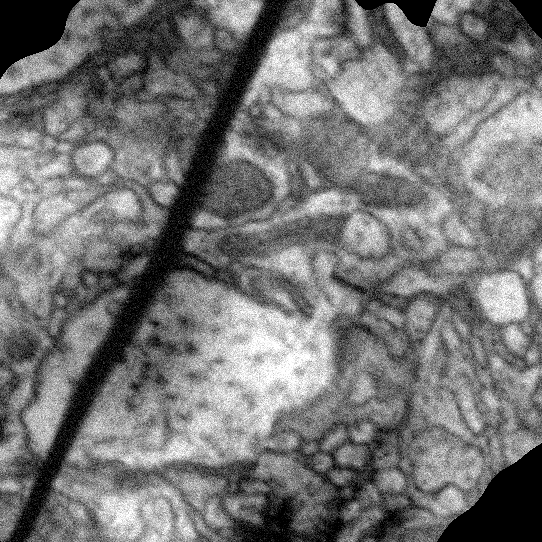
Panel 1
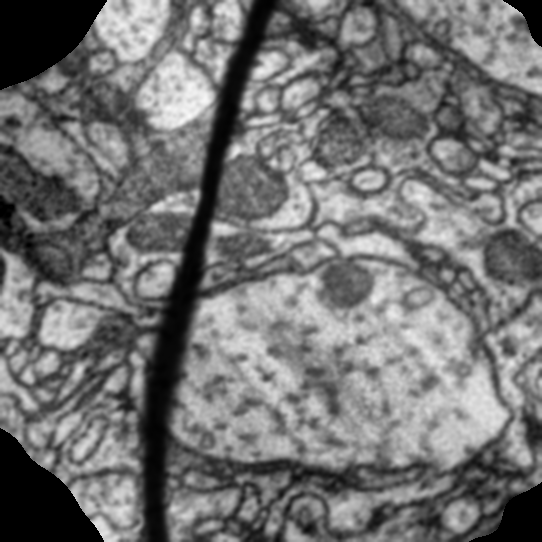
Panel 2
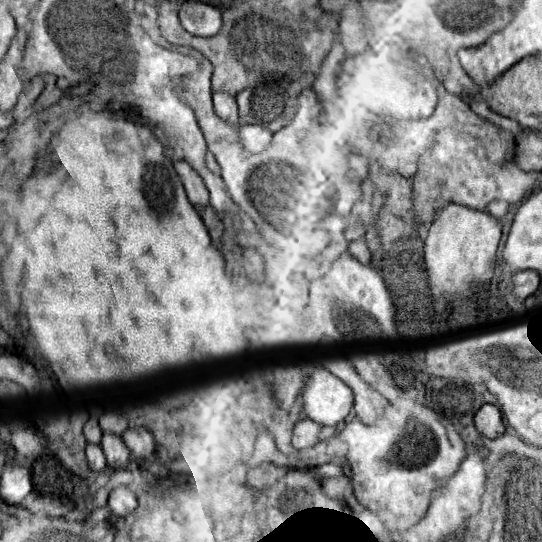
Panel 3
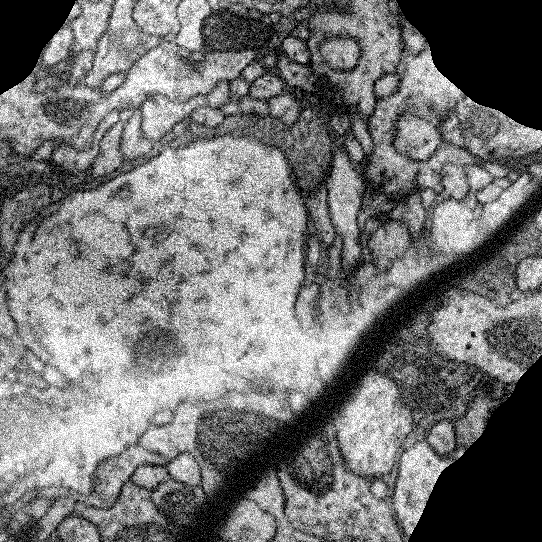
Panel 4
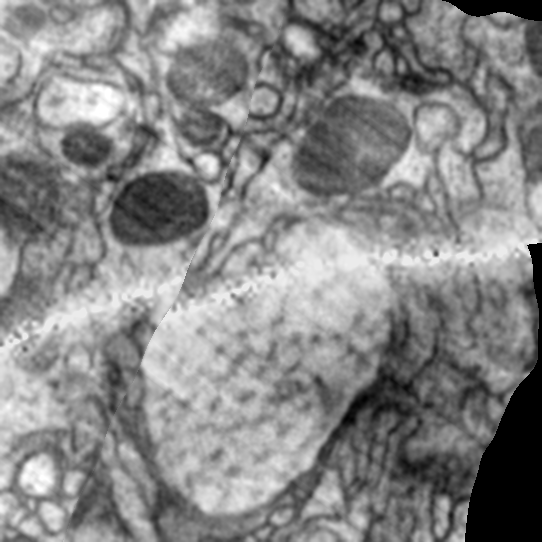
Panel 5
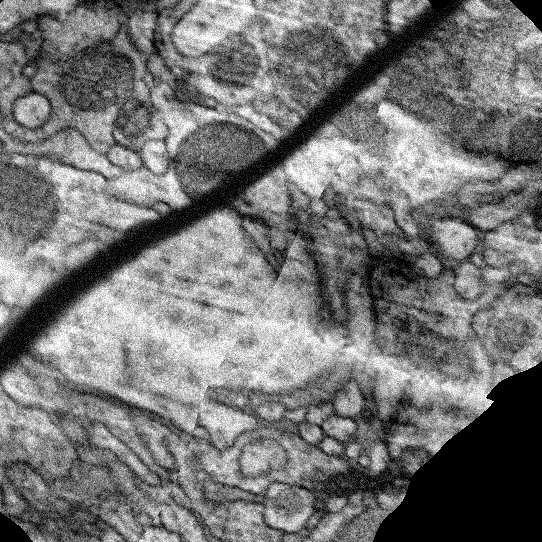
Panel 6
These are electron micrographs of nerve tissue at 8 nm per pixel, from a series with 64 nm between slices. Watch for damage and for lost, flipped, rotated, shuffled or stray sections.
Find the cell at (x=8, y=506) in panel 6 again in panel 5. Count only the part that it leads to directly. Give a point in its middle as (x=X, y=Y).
(x=493, y=410)

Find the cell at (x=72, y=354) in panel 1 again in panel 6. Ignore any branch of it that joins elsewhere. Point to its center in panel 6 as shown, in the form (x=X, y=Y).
(x=175, y=307)

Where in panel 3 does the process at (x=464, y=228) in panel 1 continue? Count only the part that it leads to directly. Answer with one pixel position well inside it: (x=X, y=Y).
(x=371, y=368)

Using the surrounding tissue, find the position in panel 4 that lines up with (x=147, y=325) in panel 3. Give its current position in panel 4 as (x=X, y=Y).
(x=201, y=250)

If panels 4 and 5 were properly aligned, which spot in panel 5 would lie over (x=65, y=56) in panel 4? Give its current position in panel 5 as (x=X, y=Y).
(x=430, y=512)

